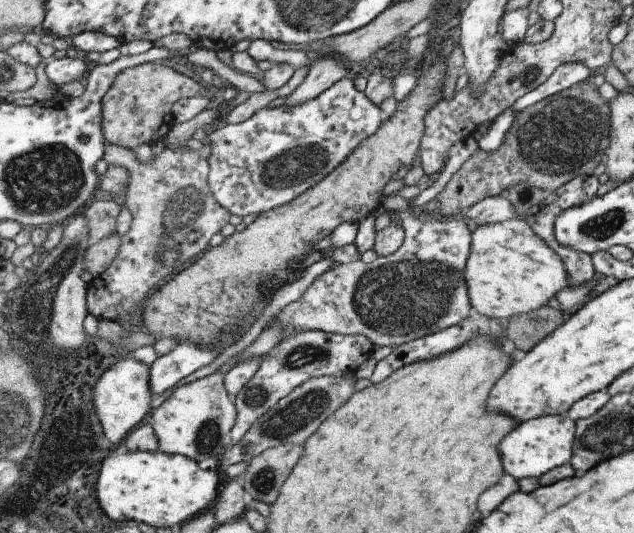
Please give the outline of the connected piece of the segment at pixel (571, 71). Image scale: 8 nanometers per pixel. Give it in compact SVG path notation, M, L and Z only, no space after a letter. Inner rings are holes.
M565 63L562 64L539 88L528 92L516 101L511 108L518 115L522 110L528 109L530 106L549 98L550 96L559 94L565 89L571 88L576 84L592 78L591 67L585 63Z

